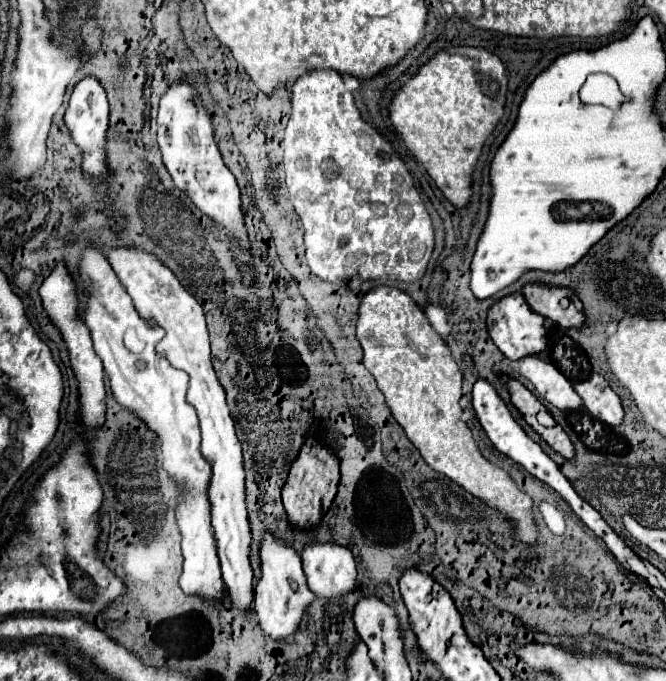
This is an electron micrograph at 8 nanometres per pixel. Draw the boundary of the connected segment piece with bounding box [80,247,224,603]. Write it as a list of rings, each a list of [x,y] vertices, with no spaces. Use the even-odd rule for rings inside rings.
[[[84,249],[80,263],[80,277],[86,289],[88,307],[84,321],[90,327],[94,351],[104,363],[104,371],[110,377],[110,389],[114,399],[136,413],[150,431],[154,431],[162,441],[164,469],[170,477],[180,481],[182,501],[176,509],[178,527],[182,533],[182,555],[184,571],[180,577],[180,589],[184,593],[194,593],[204,599],[222,603],[222,571],[216,553],[214,531],[210,525],[210,465],[200,455],[200,429],[198,417],[192,405],[186,401],[188,377],[184,371],[174,369],[164,357],[156,353],[156,343],[162,341],[164,333],[158,327],[148,327],[142,317],[138,317],[130,295],[118,281],[114,269],[110,269],[108,259],[98,249]]]

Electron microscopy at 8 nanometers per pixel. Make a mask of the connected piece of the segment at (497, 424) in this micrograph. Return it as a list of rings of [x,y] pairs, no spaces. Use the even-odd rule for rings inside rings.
[[[480,379],[480,381],[474,383],[472,395],[474,395],[472,405],[474,405],[476,417],[478,417],[480,425],[482,425],[482,429],[486,431],[488,439],[492,441],[492,445],[494,445],[500,453],[508,455],[508,457],[514,459],[518,465],[522,465],[522,467],[524,467],[528,473],[532,473],[536,479],[540,479],[540,481],[544,481],[546,485],[550,485],[550,487],[572,507],[572,511],[576,511],[576,515],[584,521],[584,525],[586,525],[586,527],[592,527],[592,531],[594,531],[604,543],[608,543],[608,549],[610,549],[612,553],[616,553],[616,559],[626,567],[626,565],[628,565],[628,557],[634,555],[632,549],[612,531],[612,527],[602,519],[602,515],[600,515],[590,503],[586,503],[582,497],[578,497],[578,493],[574,491],[574,487],[570,485],[570,481],[562,475],[562,471],[558,469],[558,465],[556,465],[556,463],[542,451],[542,447],[540,447],[538,443],[534,443],[534,441],[524,433],[524,429],[514,421],[510,409],[506,407],[506,403],[504,403],[502,397],[498,395],[498,391],[496,391],[488,381]]]

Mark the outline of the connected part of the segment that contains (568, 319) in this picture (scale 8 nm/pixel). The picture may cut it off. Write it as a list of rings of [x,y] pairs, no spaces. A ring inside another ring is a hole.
[[[526,285],[522,295],[534,313],[552,319],[556,325],[564,329],[580,329],[584,323],[582,301],[570,289]]]

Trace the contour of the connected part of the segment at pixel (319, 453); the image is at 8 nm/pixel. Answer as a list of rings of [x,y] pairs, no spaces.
[[[306,437],[306,445],[302,445],[298,457],[294,459],[294,465],[290,465],[290,473],[286,479],[286,485],[282,487],[282,501],[288,511],[290,521],[298,529],[308,529],[316,523],[320,523],[322,515],[328,511],[336,497],[336,487],[340,481],[338,471],[338,457],[336,453],[330,453],[328,445],[322,445],[322,441],[314,441],[314,437]]]

